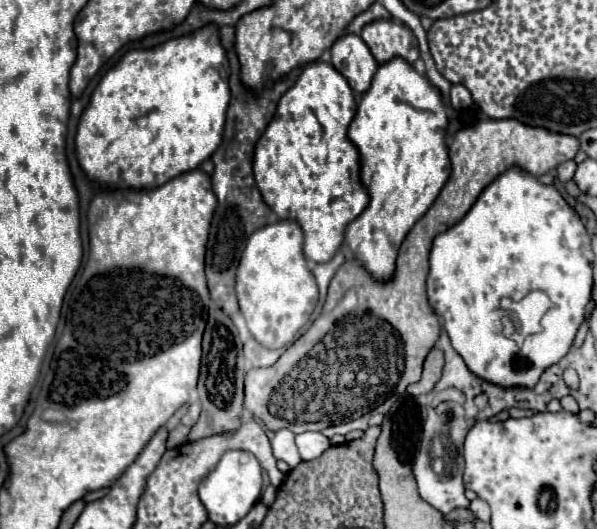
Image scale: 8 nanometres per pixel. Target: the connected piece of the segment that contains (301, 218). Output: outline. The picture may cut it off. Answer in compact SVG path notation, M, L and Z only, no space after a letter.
M347 34L333 44L331 64L317 62L313 66L303 68L295 86L291 86L281 96L275 118L269 122L267 130L259 138L255 146L255 158L253 158L257 188L265 204L277 214L279 220L293 220L301 226L305 234L305 246L303 246L305 258L317 264L329 262L335 256L335 252L343 244L343 232L347 224L353 222L369 204L369 194L359 178L359 152L347 138L347 128L351 120L355 118L355 110L357 110L355 98L359 100L359 96L371 86L371 78L375 76L375 70L379 68L371 50L357 34Z

